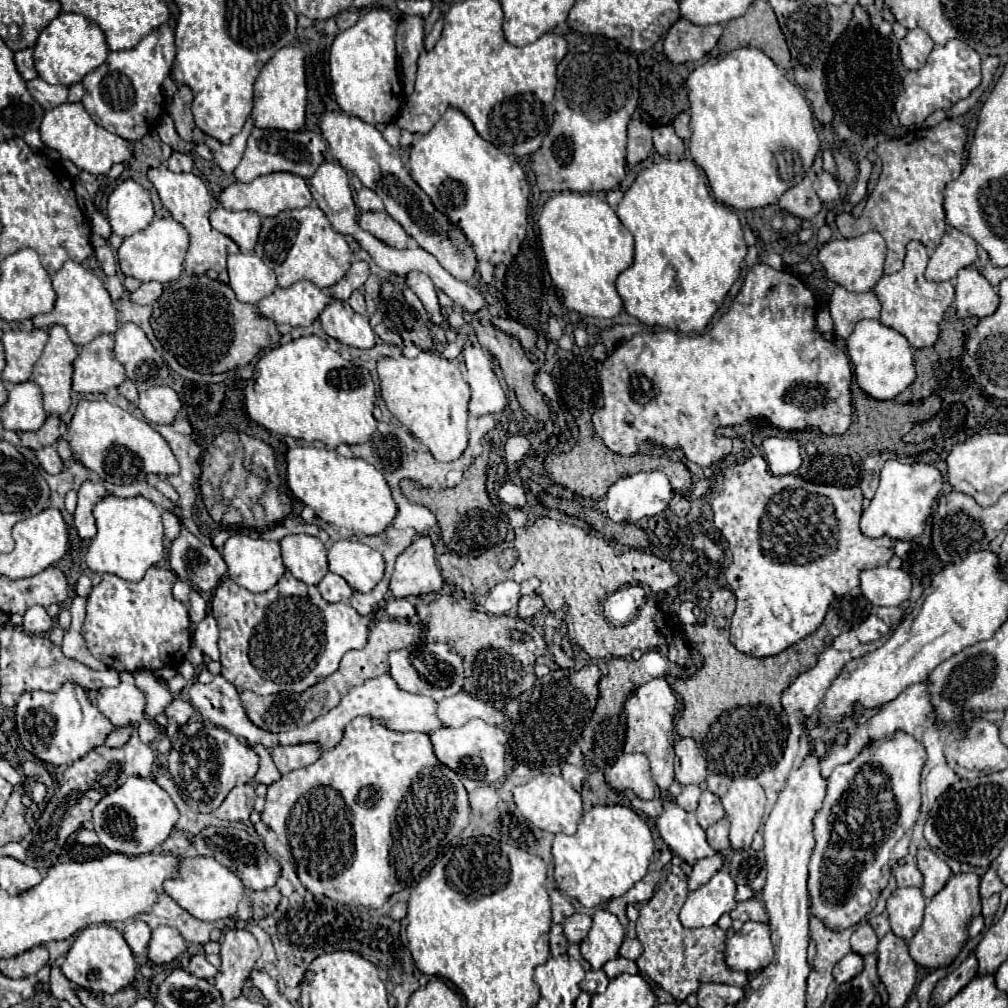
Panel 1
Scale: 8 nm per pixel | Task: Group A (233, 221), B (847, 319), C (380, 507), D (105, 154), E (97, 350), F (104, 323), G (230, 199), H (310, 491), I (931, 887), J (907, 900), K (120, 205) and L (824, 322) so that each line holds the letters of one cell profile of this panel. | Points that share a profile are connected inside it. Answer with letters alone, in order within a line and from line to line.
A
B
C H
D
E
F
G
I
J
K
L

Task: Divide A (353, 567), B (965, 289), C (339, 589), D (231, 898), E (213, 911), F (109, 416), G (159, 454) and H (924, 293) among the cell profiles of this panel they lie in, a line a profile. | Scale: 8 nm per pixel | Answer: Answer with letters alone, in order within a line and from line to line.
A
B
C
D E
F G
H

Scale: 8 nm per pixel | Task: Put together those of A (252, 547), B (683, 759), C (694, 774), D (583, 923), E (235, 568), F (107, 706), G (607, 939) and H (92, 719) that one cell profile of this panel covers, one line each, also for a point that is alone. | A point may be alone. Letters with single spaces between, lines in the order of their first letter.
A E
B C
D
F
G
H

